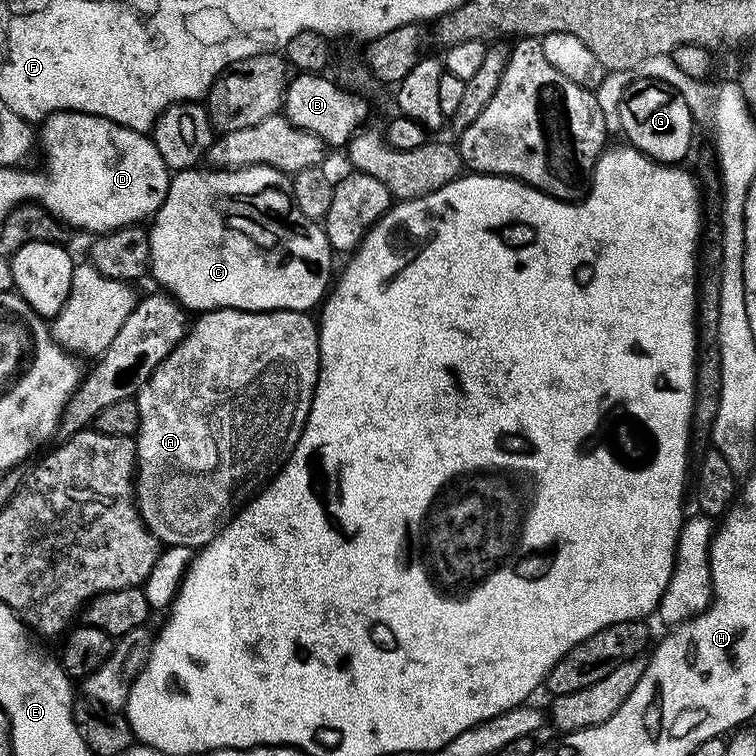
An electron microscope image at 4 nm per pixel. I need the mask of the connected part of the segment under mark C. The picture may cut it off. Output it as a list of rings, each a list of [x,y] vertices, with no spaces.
[[[255,164],[254,166],[250,166],[249,168],[229,168],[227,170],[208,170],[212,172],[200,172],[201,169],[199,167],[194,168],[185,168],[183,170],[177,171],[175,175],[169,179],[168,182],[168,193],[166,194],[166,202],[162,202],[162,206],[159,210],[156,211],[155,216],[151,217],[150,225],[152,224],[152,228],[149,227],[147,229],[148,233],[148,245],[150,246],[150,258],[148,259],[148,267],[150,269],[151,279],[156,279],[161,289],[167,295],[171,296],[173,300],[177,300],[180,304],[180,307],[187,310],[192,314],[199,314],[201,312],[213,312],[216,308],[233,308],[234,310],[242,310],[243,312],[277,312],[278,310],[294,310],[295,312],[306,312],[311,313],[313,311],[312,307],[319,305],[321,301],[327,297],[330,291],[330,285],[334,280],[334,268],[332,272],[332,259],[334,259],[334,253],[332,251],[332,247],[330,246],[330,242],[326,238],[326,234],[324,233],[323,227],[315,220],[309,220],[304,217],[302,213],[295,207],[292,201],[292,197],[290,195],[289,189],[286,187],[286,176],[285,173],[280,172],[276,168],[271,168],[270,166],[262,166],[261,164]]]

